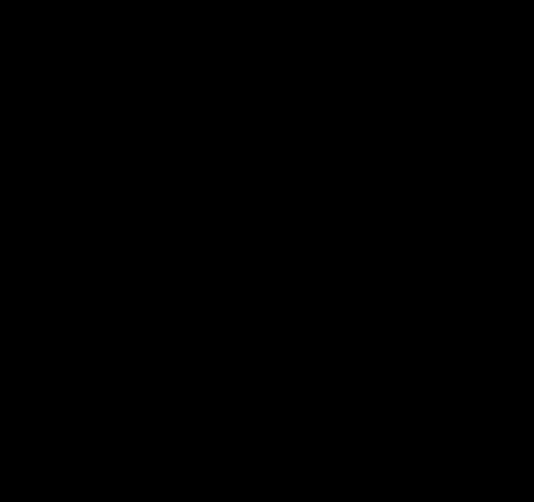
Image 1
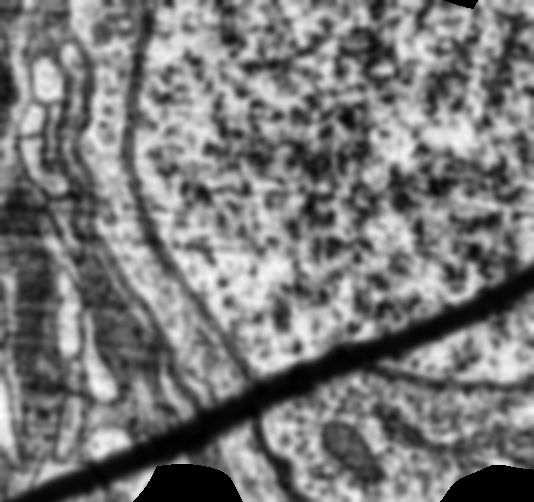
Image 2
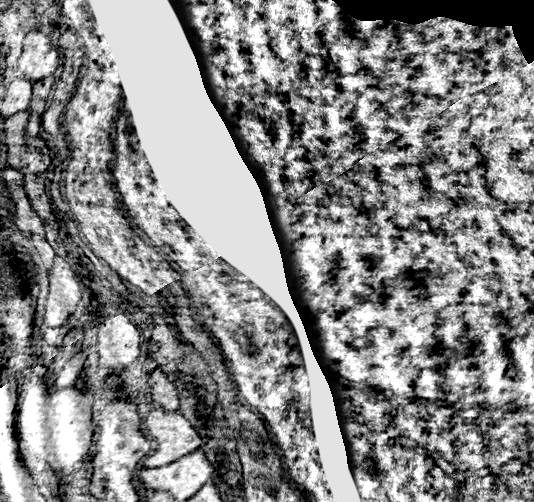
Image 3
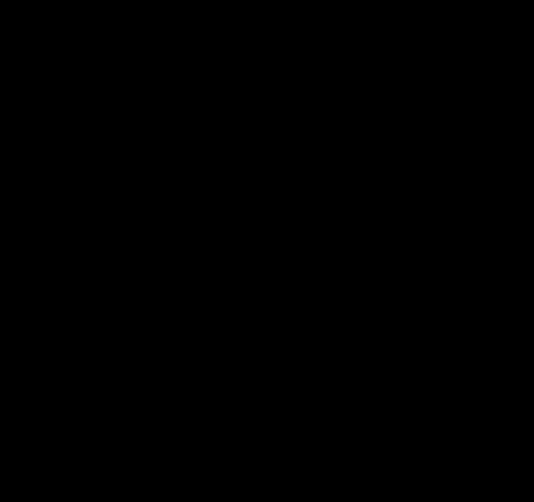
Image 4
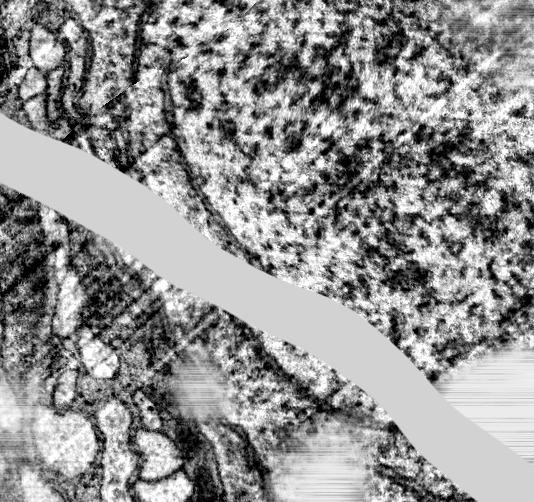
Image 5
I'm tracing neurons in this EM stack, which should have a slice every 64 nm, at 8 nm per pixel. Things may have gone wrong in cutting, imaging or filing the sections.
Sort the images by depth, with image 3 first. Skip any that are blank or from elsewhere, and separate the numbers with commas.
3, 5, 2

